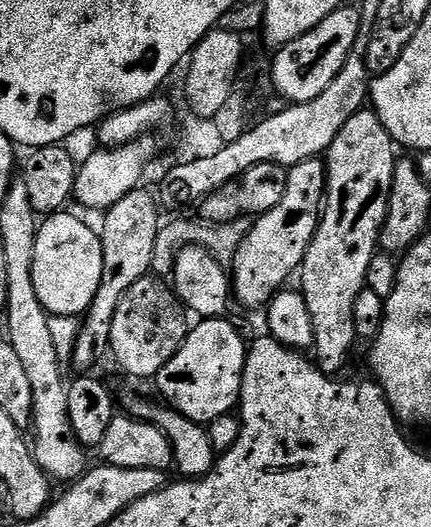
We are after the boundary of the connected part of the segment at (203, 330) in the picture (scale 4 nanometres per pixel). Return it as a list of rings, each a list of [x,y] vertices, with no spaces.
[[[228,318],[201,319],[200,325],[189,331],[184,345],[162,366],[162,370],[154,377],[154,384],[176,411],[186,418],[202,425],[229,415],[240,403],[240,387],[244,377],[244,358],[246,340],[228,321]]]

